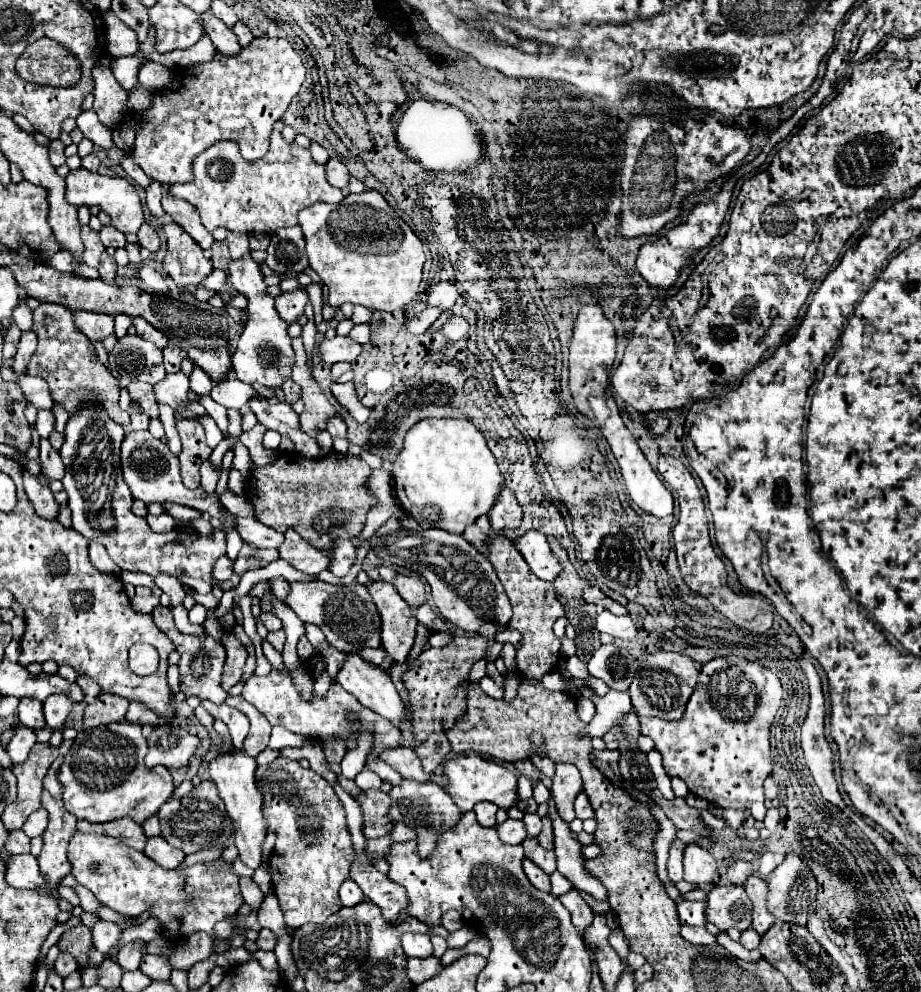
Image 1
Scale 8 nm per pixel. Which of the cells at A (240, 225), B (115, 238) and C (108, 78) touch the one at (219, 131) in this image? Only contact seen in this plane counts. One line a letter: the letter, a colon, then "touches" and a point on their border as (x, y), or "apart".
A: touches (220, 141)
B: apart
C: touches (122, 118)

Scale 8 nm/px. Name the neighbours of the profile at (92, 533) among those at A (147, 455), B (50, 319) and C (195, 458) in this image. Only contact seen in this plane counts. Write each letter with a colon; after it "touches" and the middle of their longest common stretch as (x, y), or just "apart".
A: touches (121, 470)
B: touches (102, 410)
C: apart

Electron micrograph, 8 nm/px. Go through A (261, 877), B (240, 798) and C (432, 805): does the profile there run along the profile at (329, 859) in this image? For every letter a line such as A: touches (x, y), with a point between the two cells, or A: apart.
A: touches (271, 878)
B: touches (262, 798)
C: apart

